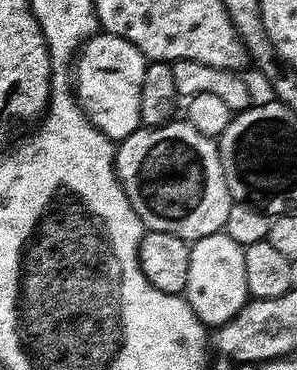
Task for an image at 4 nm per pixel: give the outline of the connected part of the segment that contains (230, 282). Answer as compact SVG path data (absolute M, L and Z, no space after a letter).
M220 231L190 242L190 247L189 279L185 290L189 307L193 307L197 319L201 319L204 326L218 327L229 323L229 319L233 319L233 315L237 315L237 311L241 311L249 300L245 283L244 246Z

